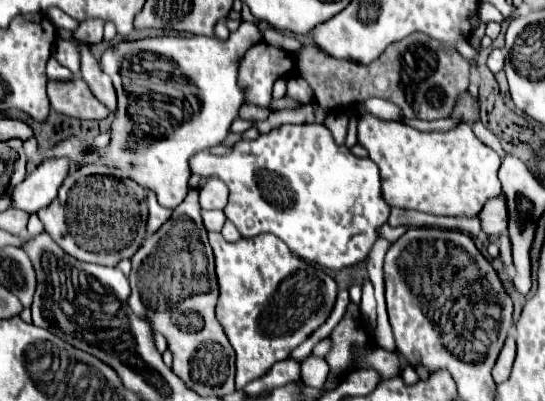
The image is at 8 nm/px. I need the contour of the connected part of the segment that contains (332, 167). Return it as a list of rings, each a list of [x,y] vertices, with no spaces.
[[[281,125],[253,141],[241,139],[233,149],[219,157],[217,177],[229,187],[225,217],[243,237],[273,233],[291,253],[311,265],[343,269],[361,263],[373,247],[377,227],[387,223],[391,207],[381,199],[379,169],[371,159],[355,157],[345,145],[335,145],[325,125]]]

